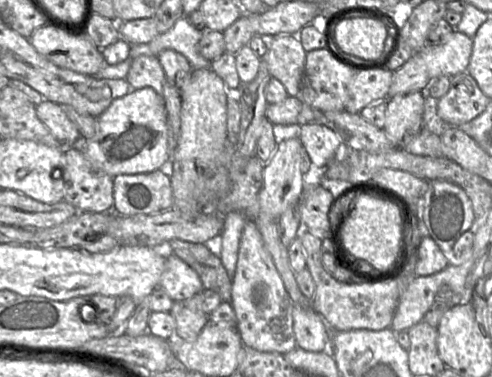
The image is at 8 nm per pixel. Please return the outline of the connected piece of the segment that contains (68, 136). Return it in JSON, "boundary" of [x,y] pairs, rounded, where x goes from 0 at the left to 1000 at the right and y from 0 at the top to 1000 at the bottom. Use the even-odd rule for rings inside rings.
{"boundary":[[[89,263],[73,279],[73,302],[122,377],[124,393],[150,390],[163,353],[122,276]]]}

